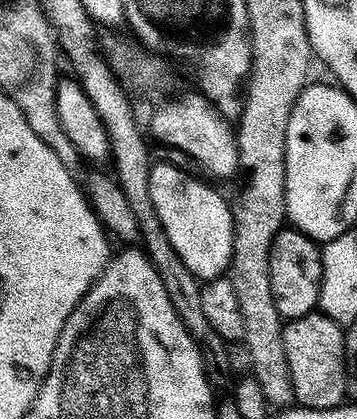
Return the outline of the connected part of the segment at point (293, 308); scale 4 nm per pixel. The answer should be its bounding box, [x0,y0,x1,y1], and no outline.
[270,226,322,320]

